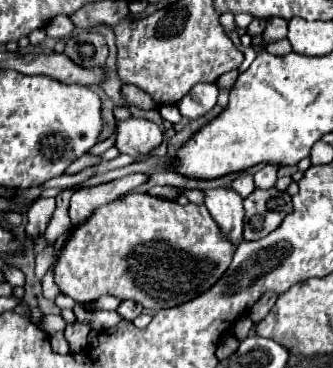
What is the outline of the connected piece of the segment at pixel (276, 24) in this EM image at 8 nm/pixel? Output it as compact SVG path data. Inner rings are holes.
M268 19L266 21L266 29L262 33L262 47L260 49L254 49L254 51L256 53L262 53L268 43L278 41L278 39L284 39L286 33L288 33L288 21L286 19Z

